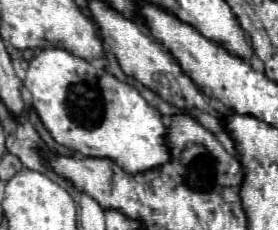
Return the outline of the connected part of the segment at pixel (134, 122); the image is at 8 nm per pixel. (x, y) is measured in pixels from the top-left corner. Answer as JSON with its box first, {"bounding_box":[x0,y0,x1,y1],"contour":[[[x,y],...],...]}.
{"bounding_box":[24,48,170,174],"contour":[[[48,48],[38,52],[38,56],[32,58],[24,86],[32,94],[32,106],[38,112],[42,124],[50,130],[52,138],[70,148],[72,152],[80,152],[84,156],[100,156],[100,158],[110,158],[114,160],[120,168],[136,174],[136,172],[146,172],[154,166],[160,166],[168,162],[170,150],[164,142],[166,136],[166,126],[160,120],[160,112],[152,108],[136,88],[116,80],[110,72],[104,68],[96,68],[90,62],[62,50],[62,48]]]}

